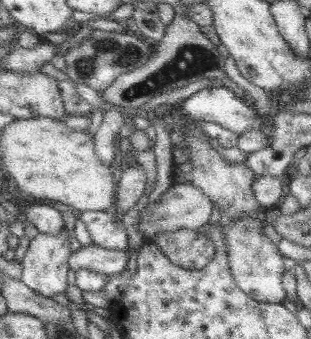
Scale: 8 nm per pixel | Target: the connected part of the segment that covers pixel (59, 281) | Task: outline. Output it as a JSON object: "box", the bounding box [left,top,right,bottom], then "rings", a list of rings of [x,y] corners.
{"box":[19,230,71,299],"rings":[[[66,230],[57,234],[40,232],[36,237],[30,239],[28,250],[21,261],[22,275],[19,280],[46,299],[52,299],[54,295],[65,294],[71,253],[70,235]]]}

